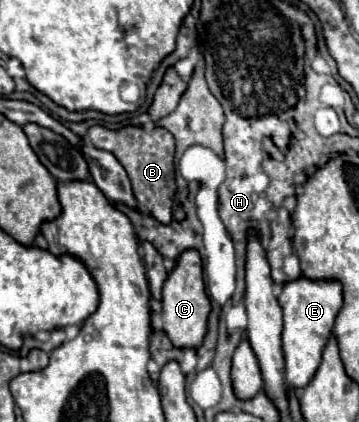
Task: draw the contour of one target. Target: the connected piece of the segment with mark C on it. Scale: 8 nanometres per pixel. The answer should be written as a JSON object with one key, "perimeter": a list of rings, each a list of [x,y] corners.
{"perimeter":[[[187,250],[179,256],[175,270],[163,284],[161,302],[163,302],[163,332],[177,348],[197,350],[203,344],[203,336],[207,334],[207,318],[211,312],[211,302],[203,282],[203,264],[197,250]]]}

